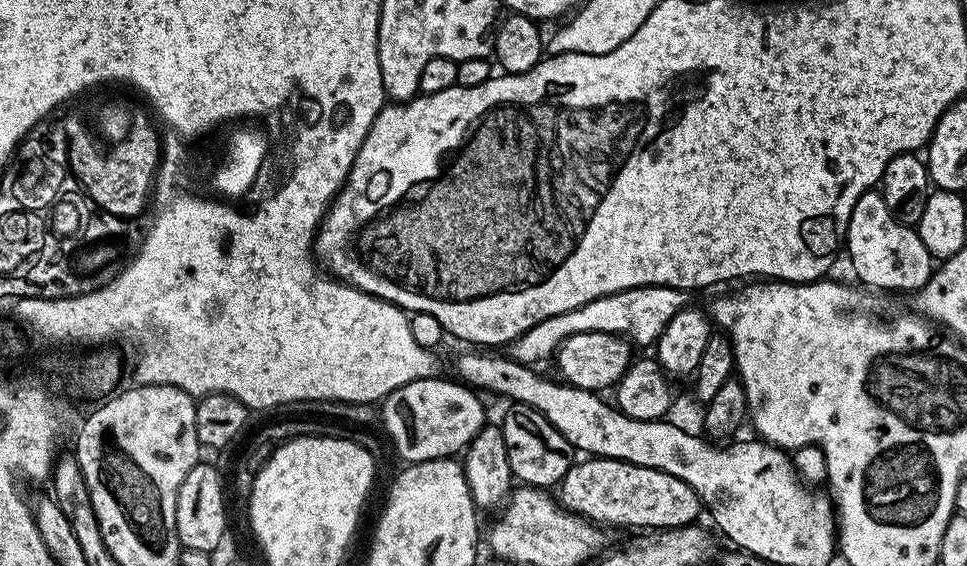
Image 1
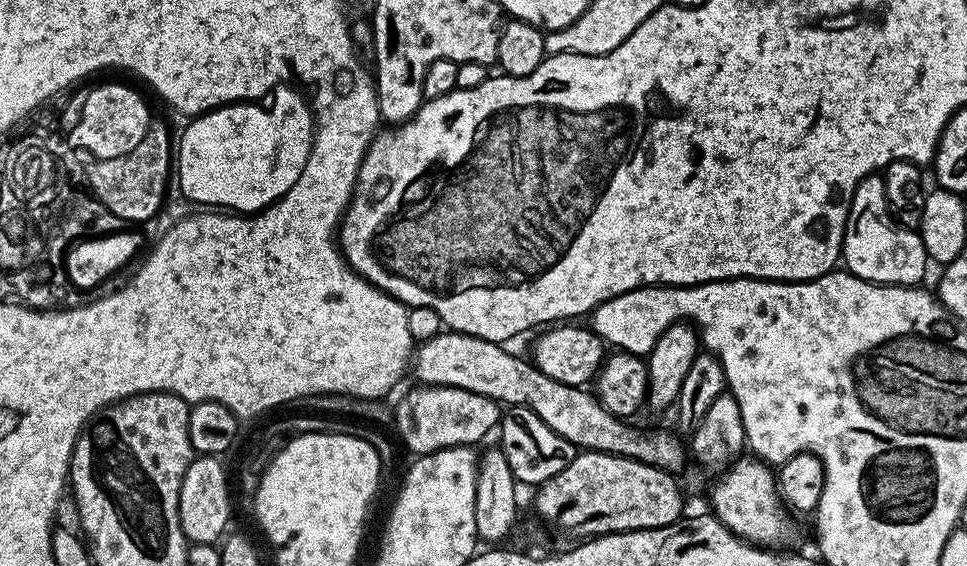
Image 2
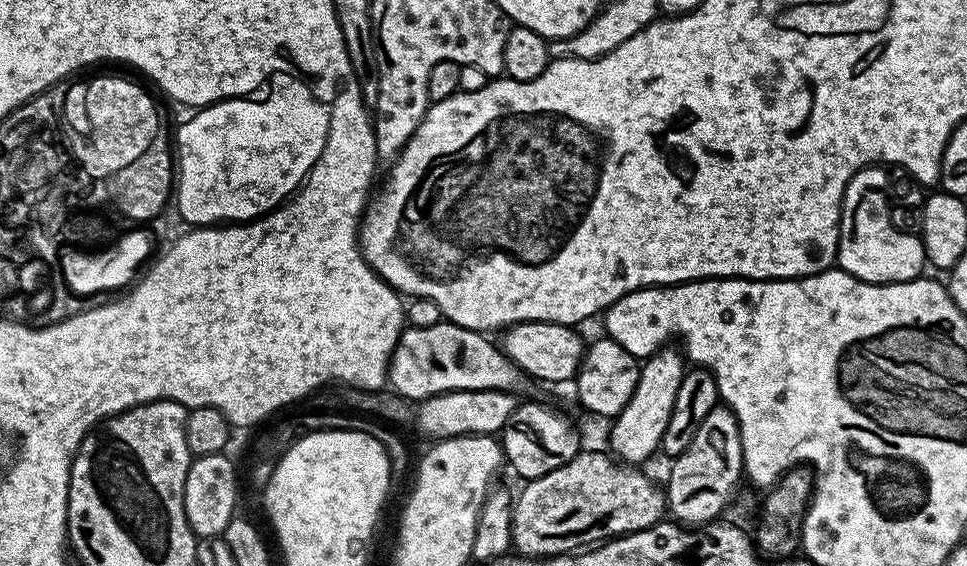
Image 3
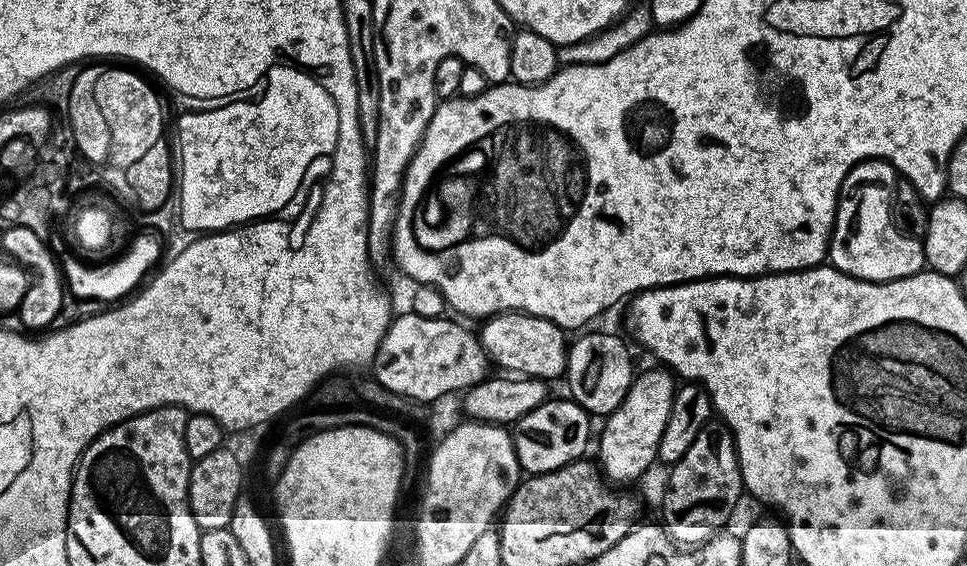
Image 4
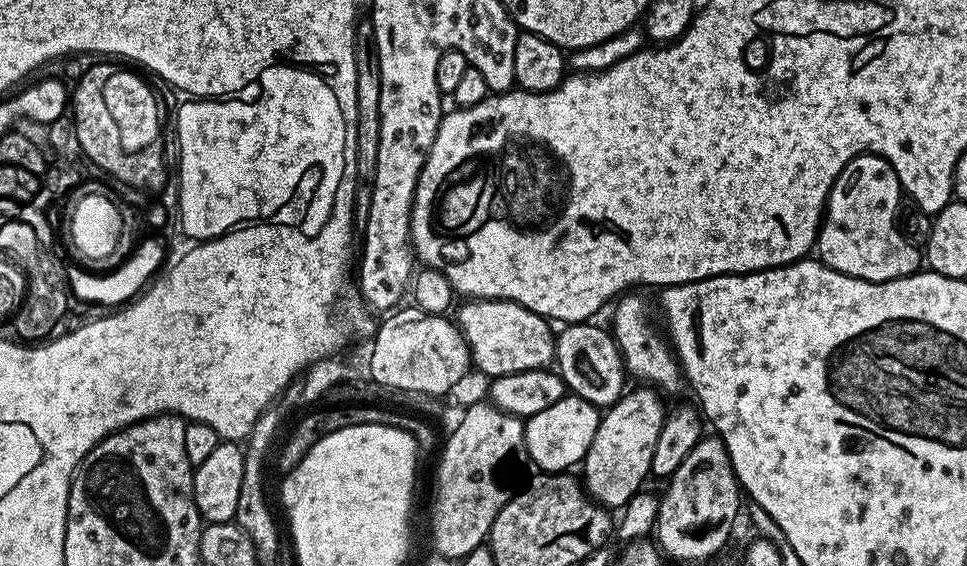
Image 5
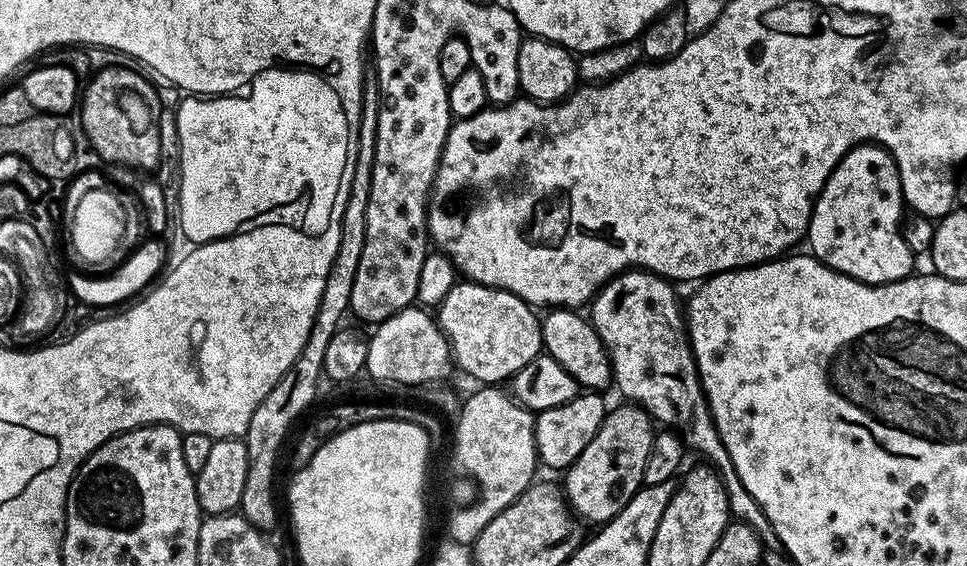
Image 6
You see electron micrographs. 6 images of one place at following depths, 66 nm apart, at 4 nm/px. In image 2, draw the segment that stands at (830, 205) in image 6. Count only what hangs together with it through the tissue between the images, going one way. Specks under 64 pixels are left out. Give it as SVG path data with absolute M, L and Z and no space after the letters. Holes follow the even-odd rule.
M883 175L867 176L854 190L854 198L848 207L848 221L844 231L842 264L852 275L870 281L871 284L916 286L921 283L924 271L930 268L926 246L919 231L895 224L888 206Z

